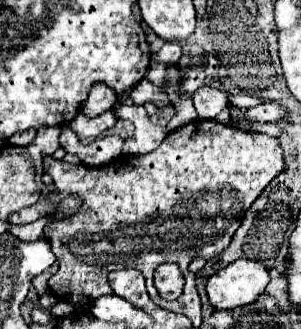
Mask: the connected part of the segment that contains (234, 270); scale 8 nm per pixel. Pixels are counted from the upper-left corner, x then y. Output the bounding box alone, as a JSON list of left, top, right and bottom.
[207,259,269,309]

